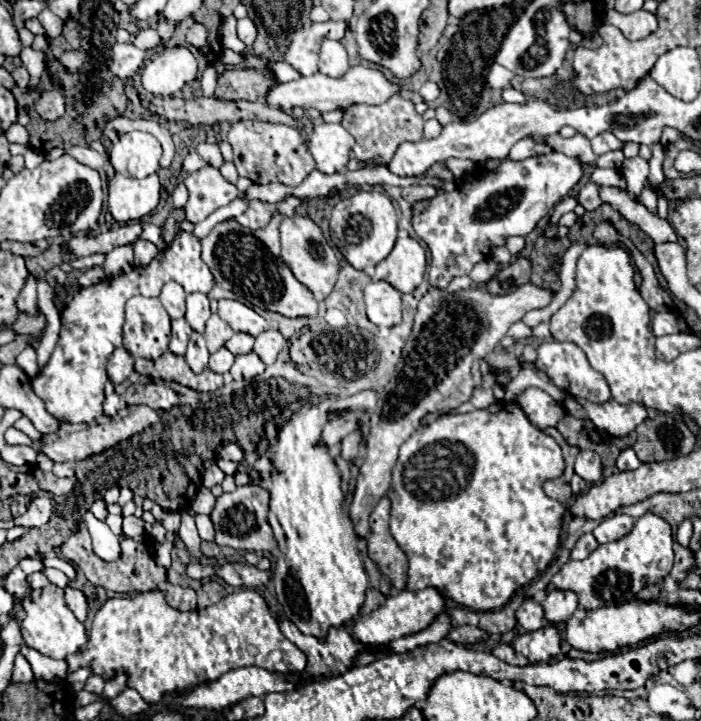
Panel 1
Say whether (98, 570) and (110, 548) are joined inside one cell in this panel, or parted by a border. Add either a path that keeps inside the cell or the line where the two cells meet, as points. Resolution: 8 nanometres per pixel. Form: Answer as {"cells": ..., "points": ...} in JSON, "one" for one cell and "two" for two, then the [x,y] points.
{"cells":"two","points":[[82,519],[86,522],[90,532],[94,553],[100,559],[109,562],[117,561],[120,558],[121,551],[119,541]]}

